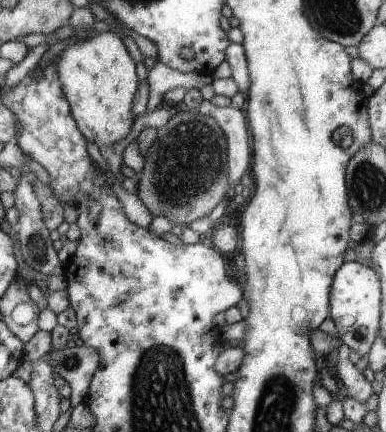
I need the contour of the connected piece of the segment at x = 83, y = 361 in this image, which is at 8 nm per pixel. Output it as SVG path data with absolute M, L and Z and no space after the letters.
M78 343L63 349L50 349L48 353L48 359L43 361L48 362L71 389L70 407L85 403L91 377L98 369L98 352L84 343Z

